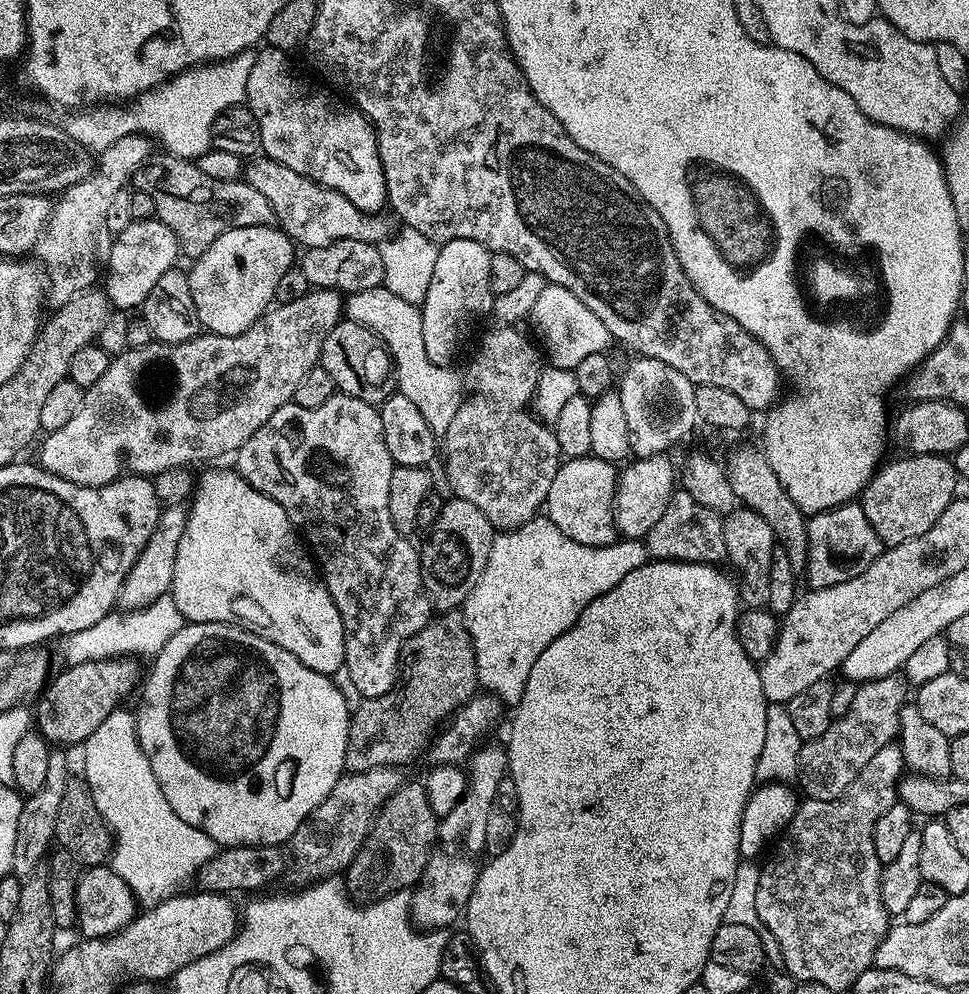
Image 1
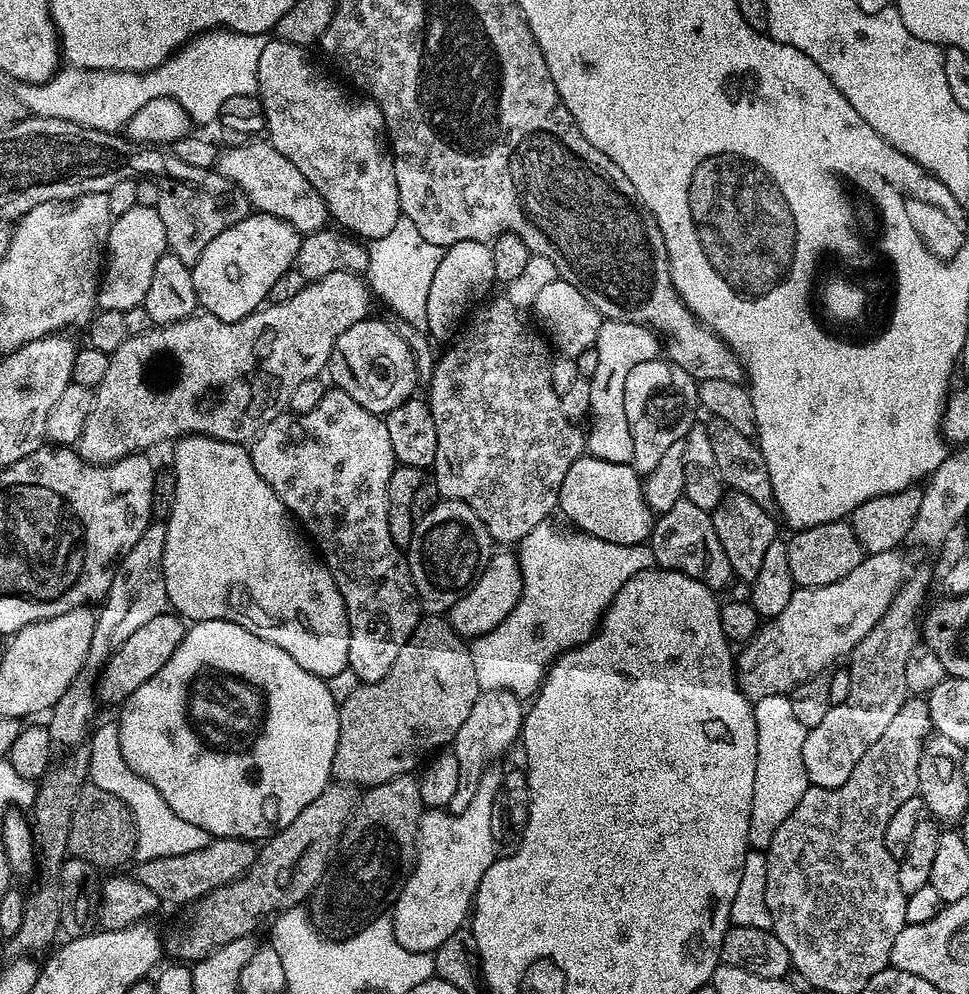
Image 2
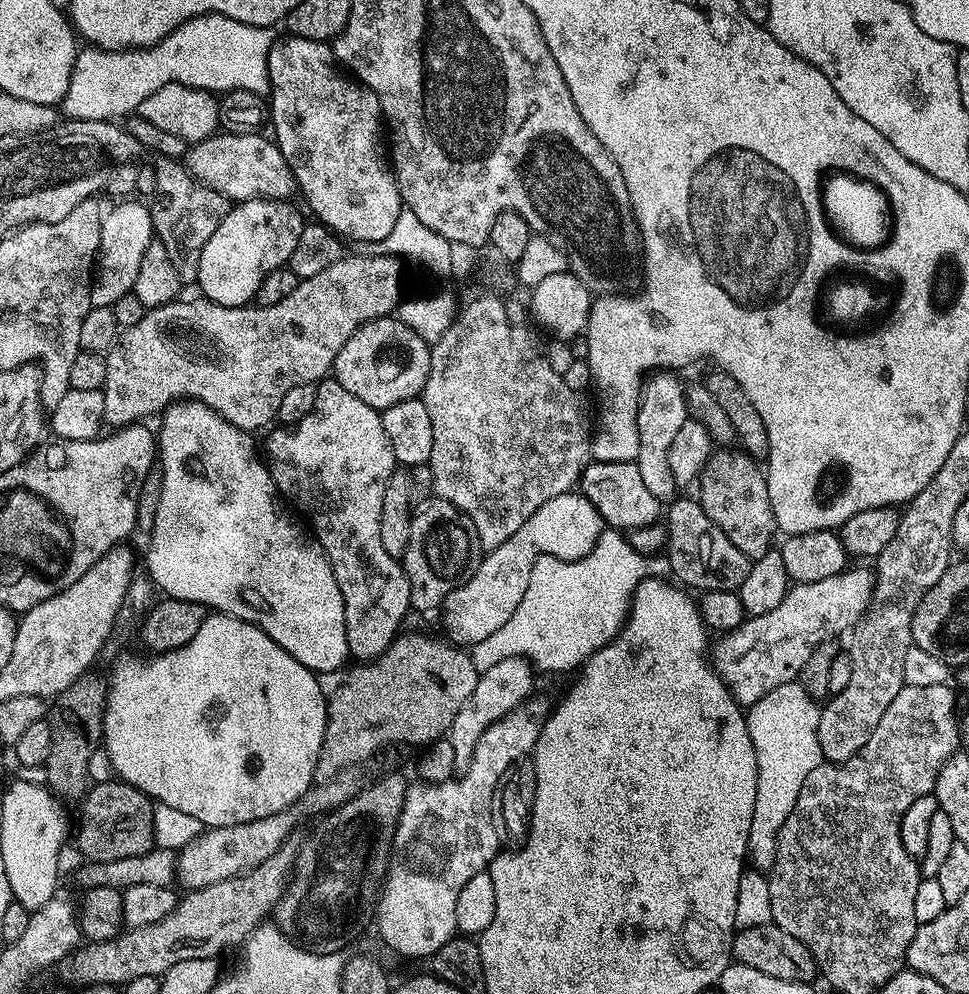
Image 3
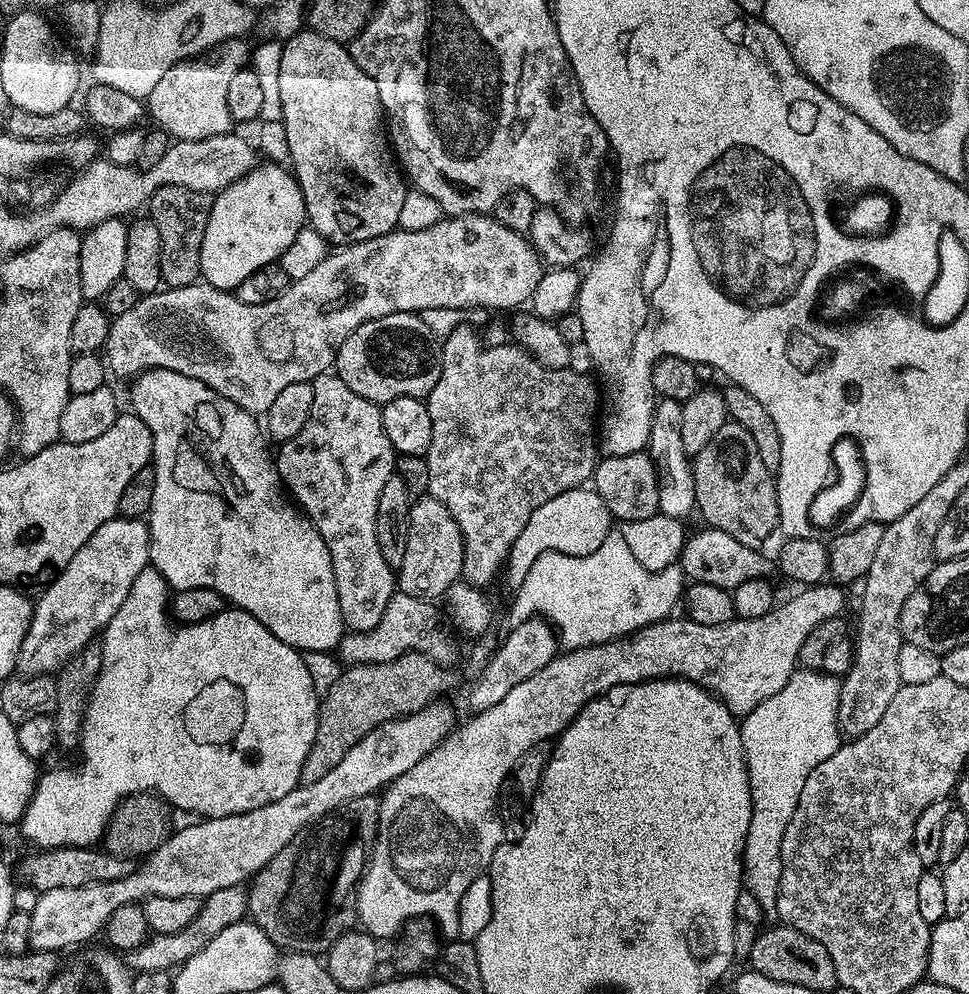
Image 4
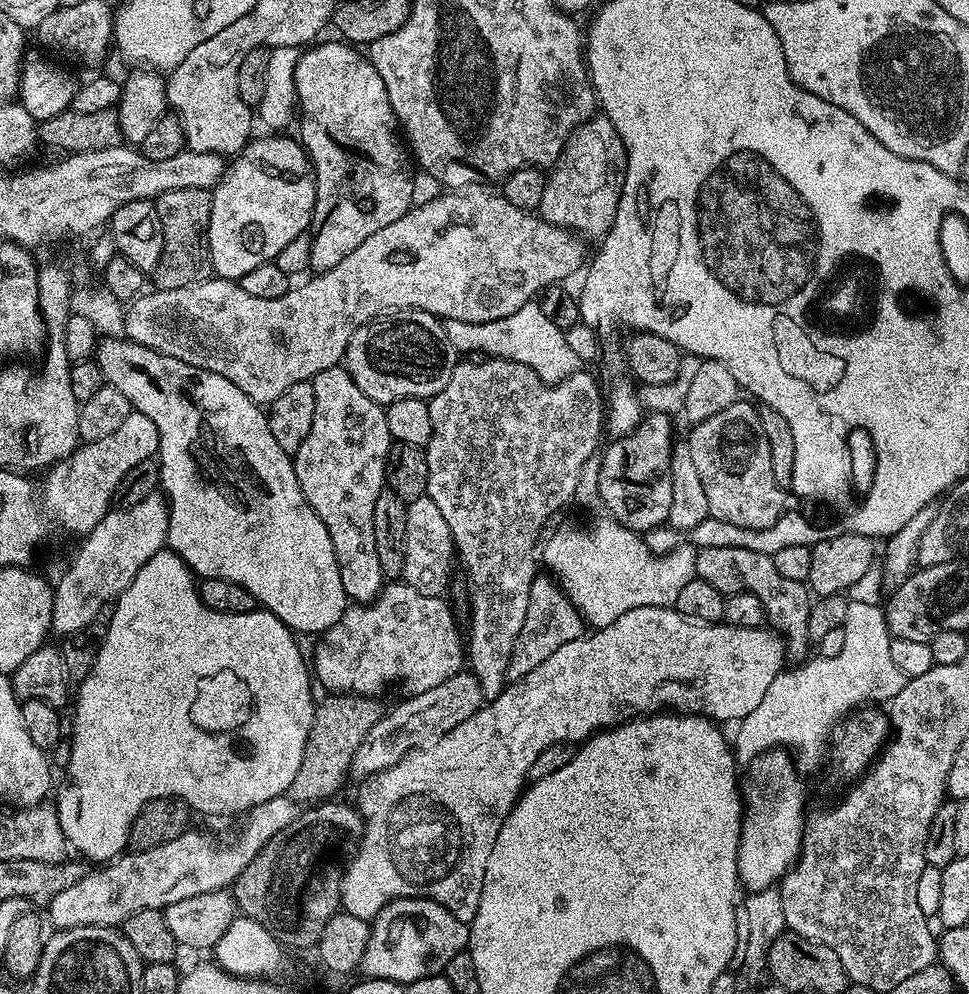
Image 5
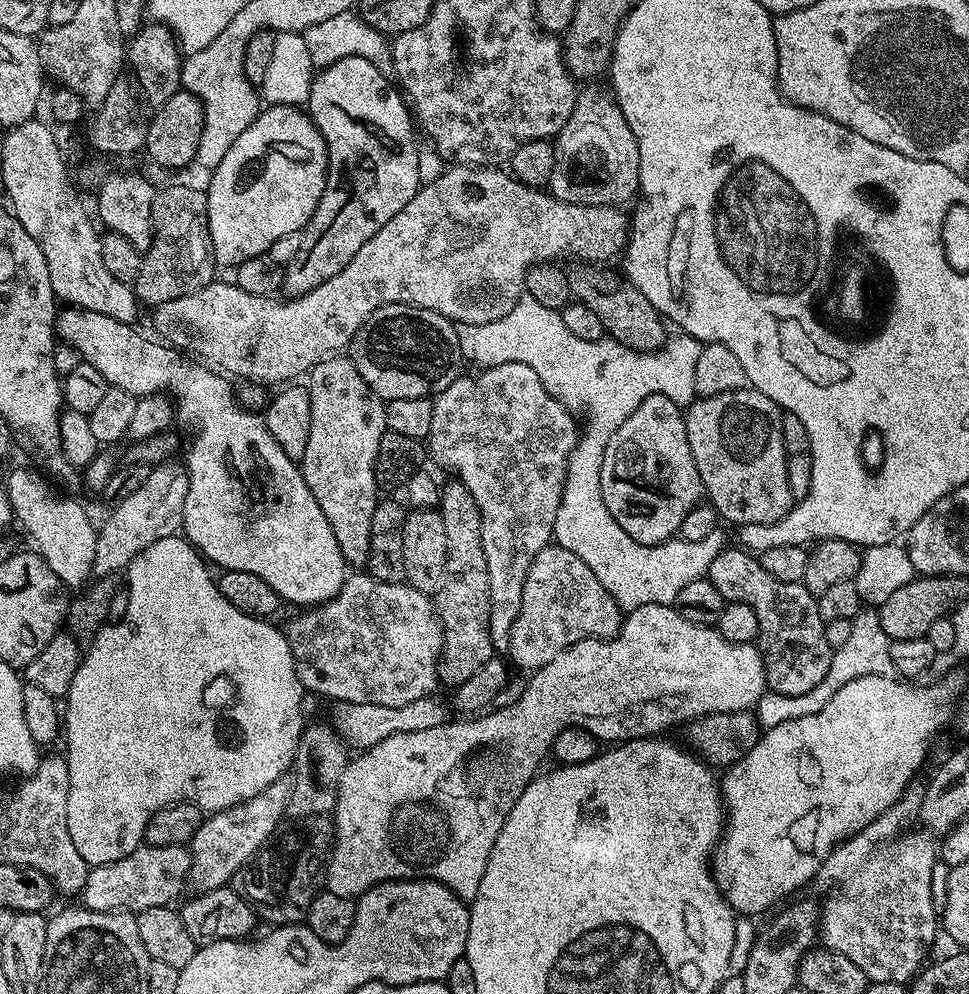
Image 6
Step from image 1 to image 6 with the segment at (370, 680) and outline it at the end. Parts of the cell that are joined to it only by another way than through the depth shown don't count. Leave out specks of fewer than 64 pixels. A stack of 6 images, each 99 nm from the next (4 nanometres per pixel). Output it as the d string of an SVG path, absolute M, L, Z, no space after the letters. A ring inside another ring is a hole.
M344 354L314 364L307 373L306 387L310 394L310 438L306 454L299 461L300 472L310 486L310 494L322 506L334 538L338 538L345 565L353 564L353 569L360 570L370 558L372 519L378 503L376 459L386 431L385 401L366 386L354 362Z

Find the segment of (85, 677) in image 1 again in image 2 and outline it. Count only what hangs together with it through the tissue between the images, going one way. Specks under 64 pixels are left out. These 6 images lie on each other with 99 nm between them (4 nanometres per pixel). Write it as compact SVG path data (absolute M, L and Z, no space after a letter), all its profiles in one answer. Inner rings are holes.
M169 610L158 614L158 618L150 618L135 634L130 634L122 646L104 663L98 677L98 696L108 704L123 705L124 701L142 686L142 682L150 682L166 662L170 662L181 651L186 640L186 624L175 611Z

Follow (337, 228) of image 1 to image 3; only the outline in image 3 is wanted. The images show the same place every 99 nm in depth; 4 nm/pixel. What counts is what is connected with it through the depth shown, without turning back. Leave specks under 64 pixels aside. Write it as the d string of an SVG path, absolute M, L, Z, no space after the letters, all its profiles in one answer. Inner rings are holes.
M221 131L204 140L195 141L187 149L187 175L201 180L206 186L218 190L229 202L242 200L282 200L287 201L297 195L296 179L282 158L280 147L267 135L251 132L234 134Z

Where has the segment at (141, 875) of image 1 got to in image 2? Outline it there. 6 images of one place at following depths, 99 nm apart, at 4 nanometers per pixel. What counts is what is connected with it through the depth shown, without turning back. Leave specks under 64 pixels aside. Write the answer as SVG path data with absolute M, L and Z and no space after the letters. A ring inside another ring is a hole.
M115 723L104 724L97 732L95 729L91 733L90 743L87 747L90 750L90 762L88 763L90 783L106 790L106 794L118 798L132 811L132 821L136 824L135 859L137 861L166 858L176 854L190 854L190 850L202 850L202 846L208 844L210 837L206 830L202 830L202 826L193 826L191 822L178 818L178 814L174 814L174 810L170 810L170 806L166 806L166 798L162 798L162 794L158 794L158 790L154 790L154 786L150 786L150 782L146 782L146 778L134 774L134 770L130 770L130 766L126 766L126 758L122 758L120 749L120 730Z

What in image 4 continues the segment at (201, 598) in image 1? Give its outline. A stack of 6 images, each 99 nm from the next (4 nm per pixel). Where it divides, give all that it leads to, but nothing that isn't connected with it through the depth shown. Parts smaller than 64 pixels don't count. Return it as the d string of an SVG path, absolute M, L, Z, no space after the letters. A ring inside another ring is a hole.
M148 368L135 377L131 384L131 411L138 418L142 418L142 422L146 422L146 426L152 432L151 463L156 469L156 481L154 482L154 498L150 498L150 510L146 517L150 534L148 559L151 567L156 568L158 574L162 574L169 589L178 592L198 590L199 588L218 590L218 594L222 594L233 609L248 612L254 618L258 618L258 622L262 622L262 626L266 626L270 630L270 634L274 634L274 638L286 642L301 654L328 652L331 648L332 651L339 649L340 640L346 635L346 629L338 606L338 586L334 582L334 566L330 558L330 550L326 550L326 542L322 542L322 534L318 534L312 521L282 491L274 452L273 449L268 449L269 441L262 431L261 421L259 424L256 421L259 419L253 413L242 410L242 406L230 402L230 398L222 398L222 394L218 394L213 388L206 386L206 382L198 382L198 378L190 378L186 374L174 370Z

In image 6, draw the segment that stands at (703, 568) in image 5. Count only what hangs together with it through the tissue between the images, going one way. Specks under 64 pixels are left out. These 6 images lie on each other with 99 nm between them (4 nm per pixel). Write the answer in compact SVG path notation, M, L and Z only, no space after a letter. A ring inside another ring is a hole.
M721 547L718 558L710 562L707 579L722 594L729 604L745 604L758 614L758 647L764 659L764 673L768 688L778 694L806 694L806 690L814 690L822 678L826 678L826 670L830 670L834 649L826 640L825 620L818 610L818 599L806 590L804 583L778 582L766 569L760 565L759 559L743 547Z

